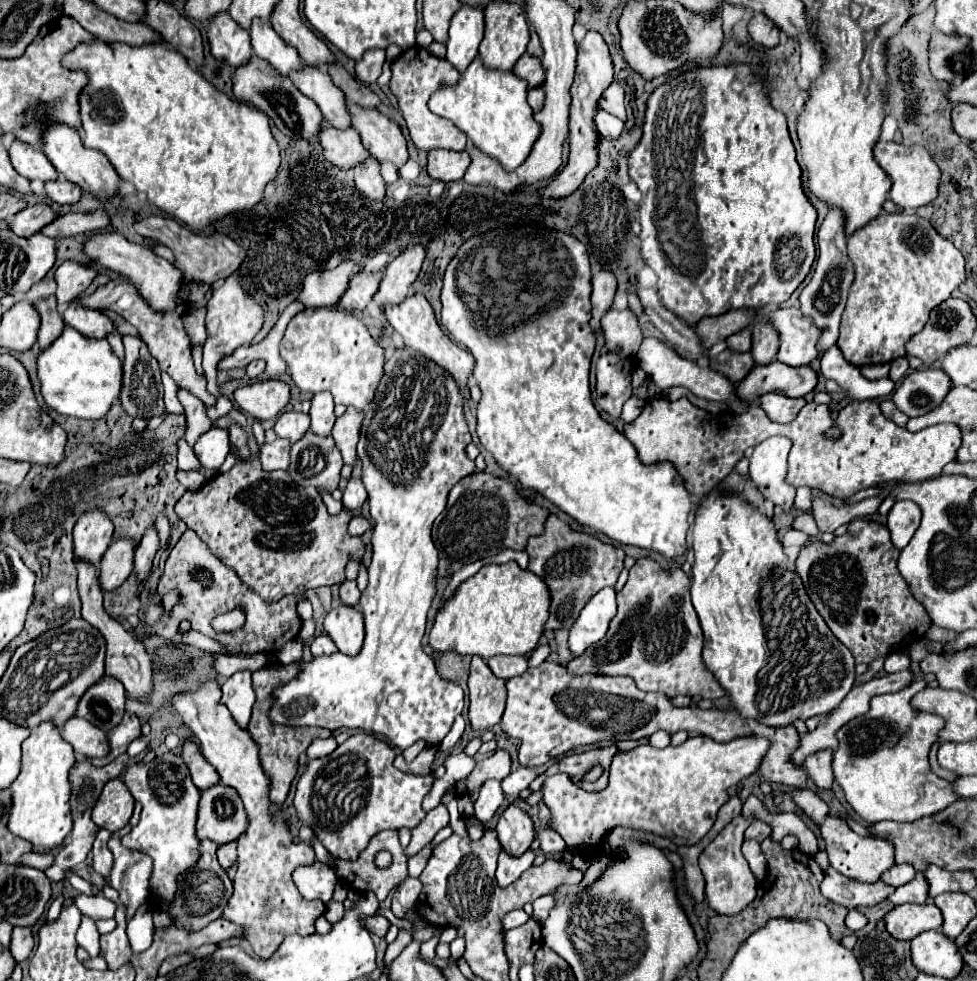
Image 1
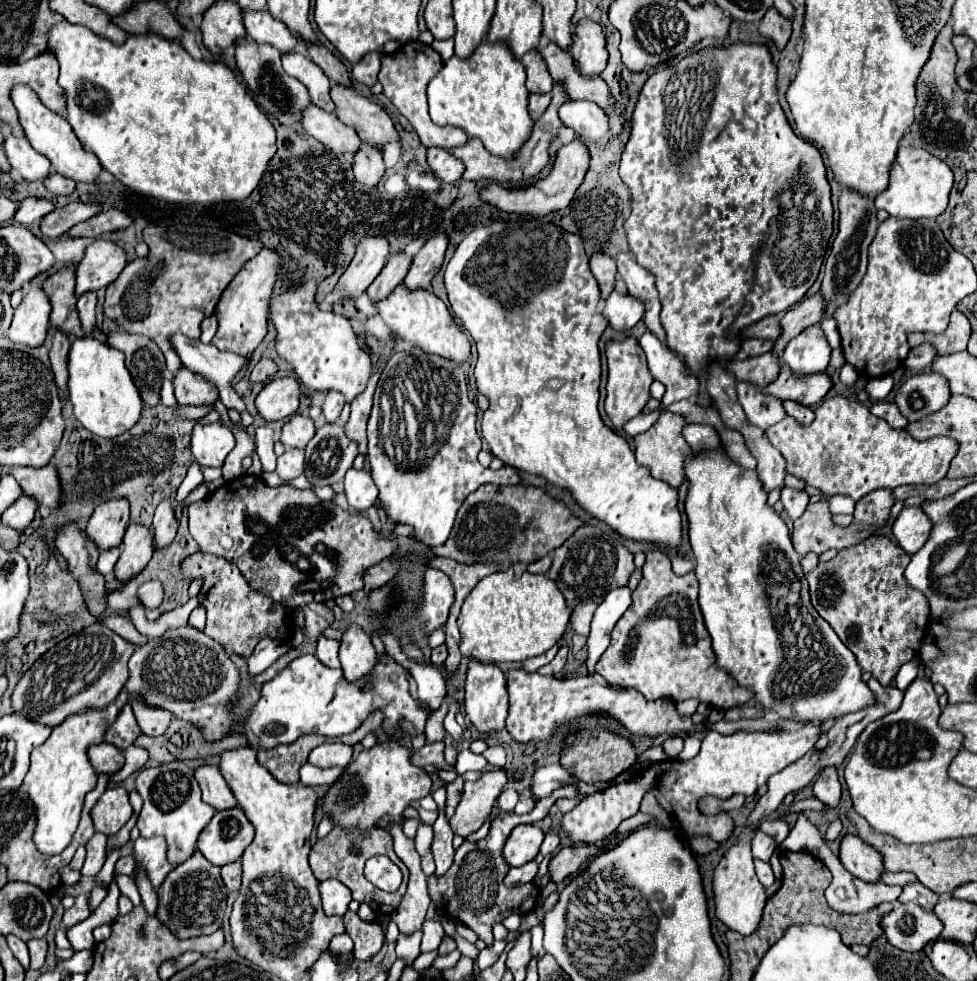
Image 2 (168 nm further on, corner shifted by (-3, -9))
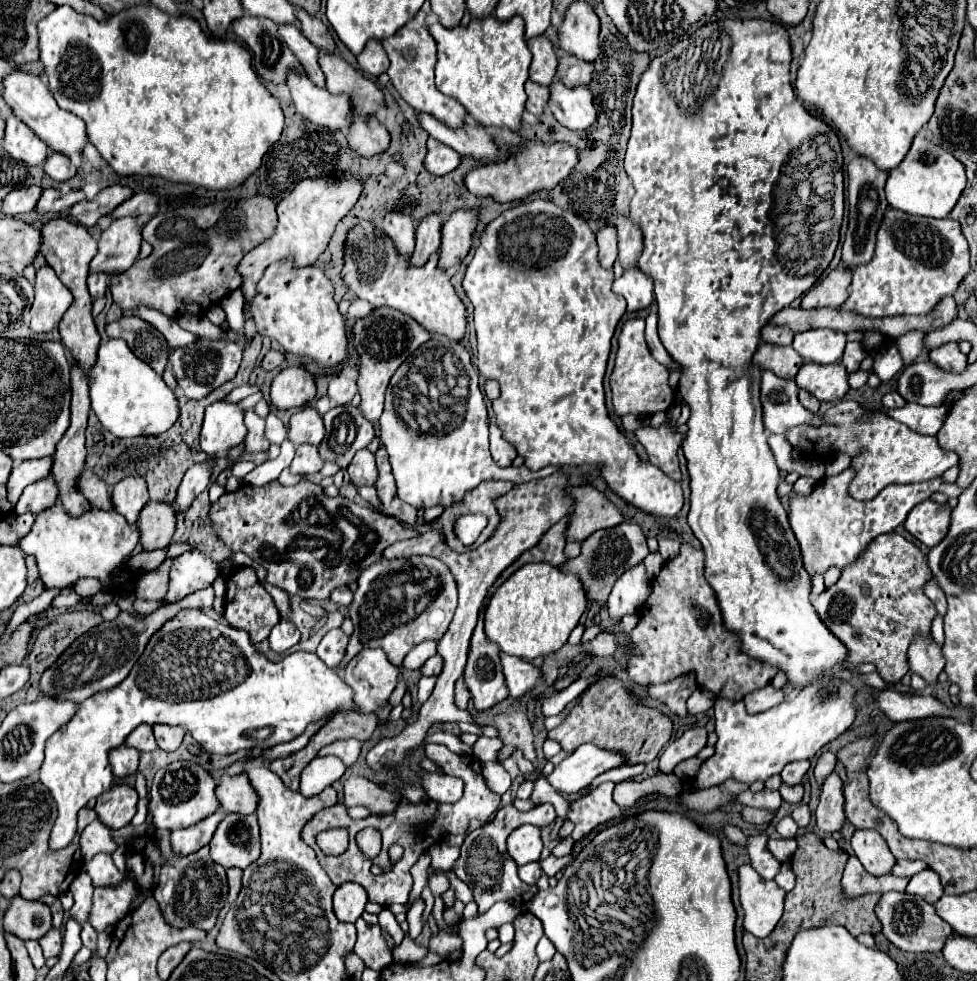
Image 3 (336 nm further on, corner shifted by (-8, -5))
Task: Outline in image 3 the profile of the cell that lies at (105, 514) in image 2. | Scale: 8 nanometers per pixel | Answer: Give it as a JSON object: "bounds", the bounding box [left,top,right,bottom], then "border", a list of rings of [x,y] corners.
{"bounds":[111,476,149,524],"border":[[[129,476],[129,478],[121,480],[113,488],[111,502],[113,502],[115,512],[119,512],[129,524],[135,524],[141,508],[149,502],[145,480],[139,476],[135,476],[135,478]]]}

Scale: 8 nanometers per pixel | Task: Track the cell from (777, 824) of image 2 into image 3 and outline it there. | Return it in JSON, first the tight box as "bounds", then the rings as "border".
{"bounds":[791,804,811,828],"border":[[[803,804],[803,806],[797,806],[797,808],[791,812],[791,818],[797,822],[797,826],[805,828],[805,826],[809,824],[809,820],[811,820],[811,812],[809,812],[809,808]]]}

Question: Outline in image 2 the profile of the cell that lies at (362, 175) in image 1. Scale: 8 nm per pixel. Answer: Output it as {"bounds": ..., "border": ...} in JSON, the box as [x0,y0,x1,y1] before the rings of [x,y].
{"bounds":[354,144,384,186],"border":[[[362,144],[356,154],[354,154],[354,176],[358,182],[366,184],[366,186],[374,186],[380,182],[380,178],[384,176],[384,162],[382,162],[382,152],[376,146],[370,144]]]}

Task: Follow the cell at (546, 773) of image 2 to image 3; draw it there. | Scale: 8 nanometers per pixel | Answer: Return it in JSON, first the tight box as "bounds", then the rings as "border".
{"bounds":[549,744,625,794],"border":[[[581,744],[573,754],[559,762],[549,776],[549,782],[561,794],[573,794],[591,784],[591,780],[625,762],[621,752],[601,750],[593,744]]]}

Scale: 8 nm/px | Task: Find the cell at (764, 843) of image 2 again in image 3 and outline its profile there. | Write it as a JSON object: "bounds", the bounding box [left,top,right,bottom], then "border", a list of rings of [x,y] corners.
{"bounds":[775,816,797,838],"border":[[[787,816],[787,818],[783,818],[781,822],[777,822],[775,824],[775,830],[779,832],[779,836],[781,838],[793,838],[793,836],[797,836],[797,824]]]}

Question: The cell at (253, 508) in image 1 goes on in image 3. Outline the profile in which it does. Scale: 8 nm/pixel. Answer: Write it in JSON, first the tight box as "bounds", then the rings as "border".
{"bounds":[209,480,417,600],"border":[[[273,480],[273,482],[265,484],[265,486],[241,484],[239,490],[235,490],[235,492],[225,492],[217,502],[211,504],[209,520],[211,520],[211,528],[213,528],[213,532],[217,534],[217,538],[219,538],[227,548],[245,552],[253,562],[257,562],[257,564],[261,564],[261,566],[265,568],[265,572],[267,572],[267,582],[269,582],[269,584],[273,584],[273,586],[285,590],[285,592],[291,594],[291,596],[313,598],[313,600],[329,598],[331,592],[333,592],[335,588],[339,588],[339,586],[347,586],[349,582],[355,582],[355,580],[359,578],[361,570],[369,568],[373,562],[379,562],[379,560],[383,558],[383,550],[385,550],[387,546],[391,546],[393,542],[397,542],[397,540],[407,540],[407,538],[417,536],[417,532],[403,528],[403,526],[397,524],[395,520],[391,520],[391,518],[387,518],[387,516],[383,516],[383,514],[379,514],[379,512],[375,512],[375,510],[371,510],[371,508],[359,506],[359,504],[355,504],[355,502],[343,498],[343,496],[335,496],[335,498],[325,496],[325,494],[323,494],[323,488],[321,488],[319,484],[315,484],[315,482],[301,482],[301,484],[297,484],[297,486],[281,486],[277,480]]]}

